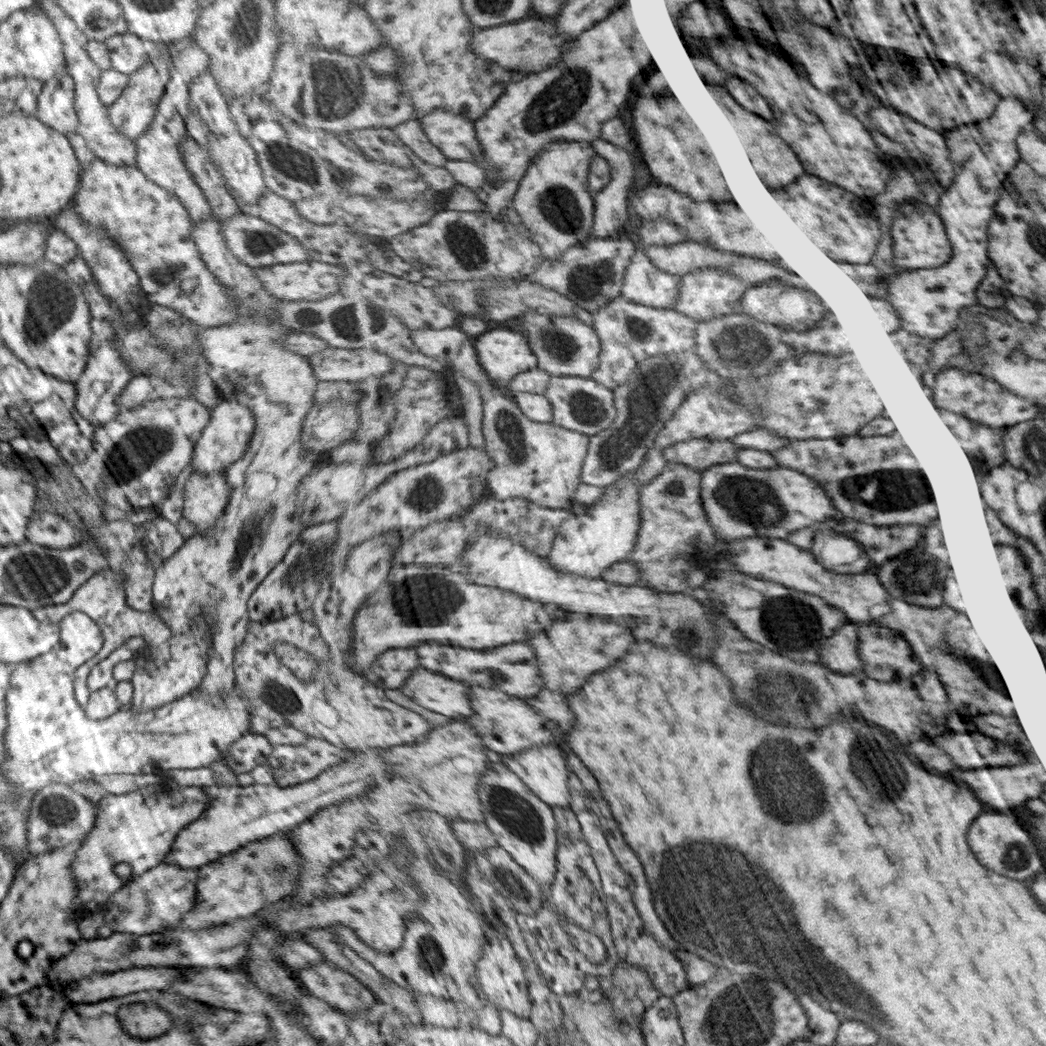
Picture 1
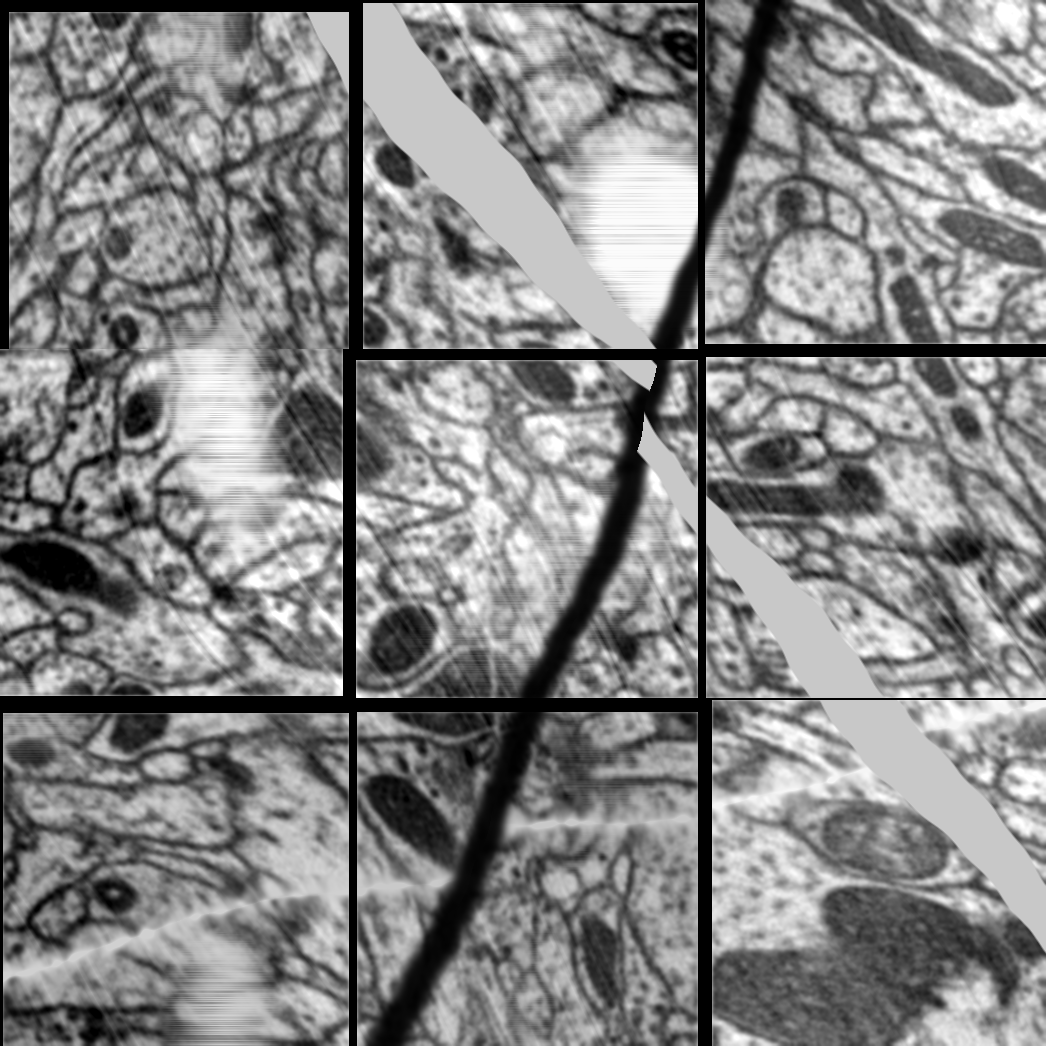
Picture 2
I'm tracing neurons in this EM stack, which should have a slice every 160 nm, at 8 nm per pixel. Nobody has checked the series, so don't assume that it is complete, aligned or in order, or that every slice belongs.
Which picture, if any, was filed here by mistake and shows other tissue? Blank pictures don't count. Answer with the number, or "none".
none

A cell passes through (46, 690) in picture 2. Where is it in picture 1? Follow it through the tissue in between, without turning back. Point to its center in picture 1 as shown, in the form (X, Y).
(104, 598)

